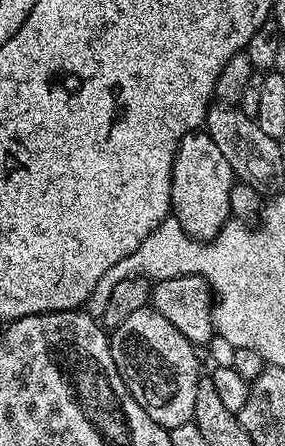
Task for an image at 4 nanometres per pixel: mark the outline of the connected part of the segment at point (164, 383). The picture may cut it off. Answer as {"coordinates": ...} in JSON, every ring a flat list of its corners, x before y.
{"coordinates":[[151,307,126,315,126,319,111,330,110,340,112,358,128,389,128,396,144,408,154,423,169,430,192,420,196,384,202,379,200,361,196,358,197,346]]}

